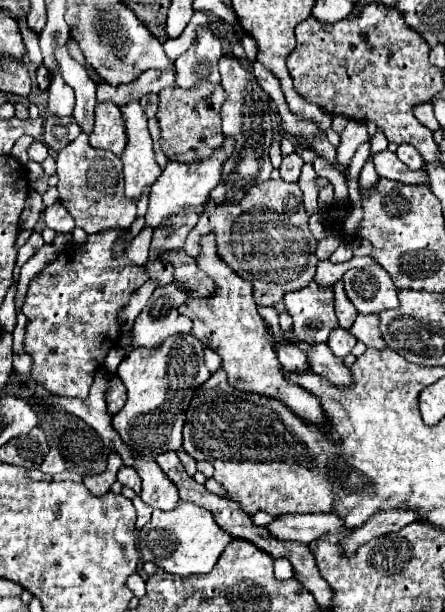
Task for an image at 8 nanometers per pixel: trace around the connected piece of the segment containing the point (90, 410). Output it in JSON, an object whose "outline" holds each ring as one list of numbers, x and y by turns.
{"outline":[[100,370,96,374,96,380,90,388,90,394,86,400,80,400,80,398,62,398,62,396,54,396,56,404,60,404,68,414,72,416,78,416,80,420,84,420,88,426,92,426,104,446,110,450,110,452,116,452,122,462,126,466,134,466,134,456,132,452,128,450,128,446,120,440,120,436,116,434,116,430,112,428,112,414,108,412,106,408,106,400,104,400,104,394,106,394,106,388,108,388,108,380,104,376,104,372]]}

